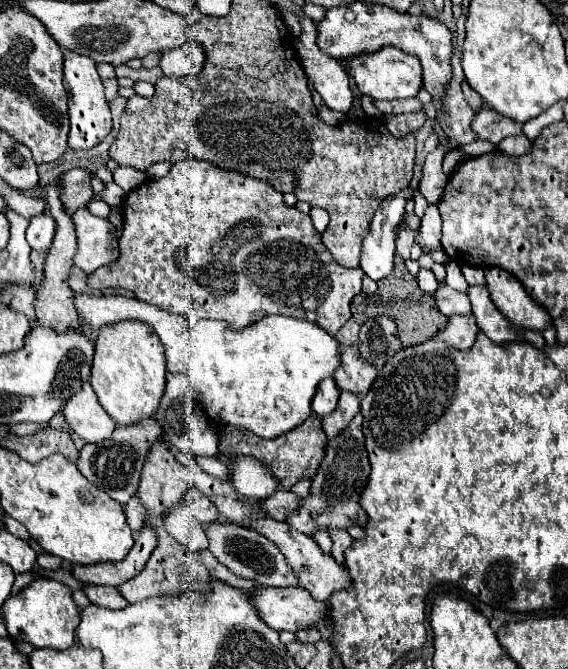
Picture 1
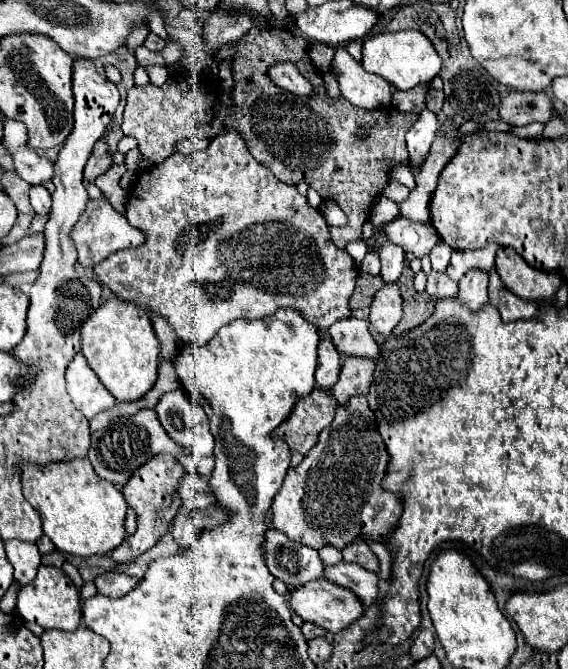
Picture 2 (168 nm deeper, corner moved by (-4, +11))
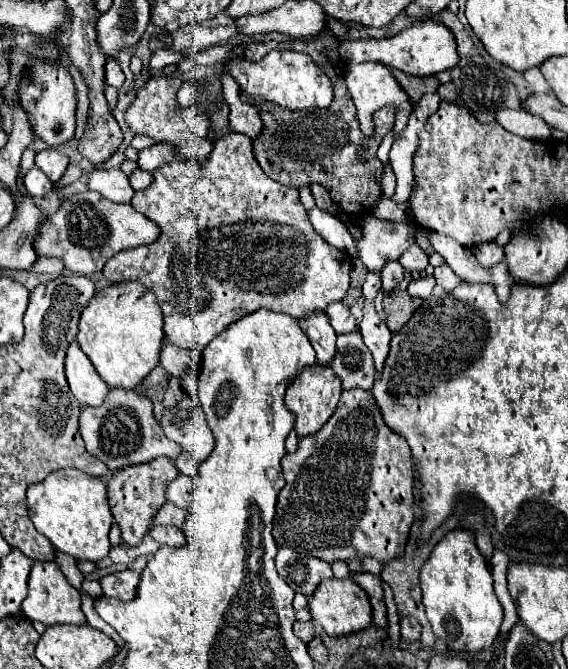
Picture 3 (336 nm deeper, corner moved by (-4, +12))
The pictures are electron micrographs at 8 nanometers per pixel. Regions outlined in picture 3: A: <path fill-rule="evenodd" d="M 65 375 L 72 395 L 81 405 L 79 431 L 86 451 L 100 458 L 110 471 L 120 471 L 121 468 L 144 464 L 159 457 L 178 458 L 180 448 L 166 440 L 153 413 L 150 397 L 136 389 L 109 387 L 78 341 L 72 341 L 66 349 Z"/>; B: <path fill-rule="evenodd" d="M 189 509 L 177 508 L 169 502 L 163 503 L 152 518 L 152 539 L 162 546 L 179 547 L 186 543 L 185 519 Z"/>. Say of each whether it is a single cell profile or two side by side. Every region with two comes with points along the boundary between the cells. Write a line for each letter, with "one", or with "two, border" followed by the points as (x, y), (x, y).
A: two, border (109, 387), (100, 405), (81, 407)
B: two, border (151, 527), (159, 524), (183, 527)

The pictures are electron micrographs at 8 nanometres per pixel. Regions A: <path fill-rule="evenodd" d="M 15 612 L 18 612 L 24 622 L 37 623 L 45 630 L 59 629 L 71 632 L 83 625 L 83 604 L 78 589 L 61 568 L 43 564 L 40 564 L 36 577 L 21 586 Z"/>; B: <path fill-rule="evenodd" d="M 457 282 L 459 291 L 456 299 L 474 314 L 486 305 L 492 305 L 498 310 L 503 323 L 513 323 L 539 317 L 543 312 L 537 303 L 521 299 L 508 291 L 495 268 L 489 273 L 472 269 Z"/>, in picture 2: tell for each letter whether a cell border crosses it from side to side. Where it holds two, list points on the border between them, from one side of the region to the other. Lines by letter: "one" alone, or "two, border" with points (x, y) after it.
A: one
B: two, border (488, 273), (486, 289), (489, 304)

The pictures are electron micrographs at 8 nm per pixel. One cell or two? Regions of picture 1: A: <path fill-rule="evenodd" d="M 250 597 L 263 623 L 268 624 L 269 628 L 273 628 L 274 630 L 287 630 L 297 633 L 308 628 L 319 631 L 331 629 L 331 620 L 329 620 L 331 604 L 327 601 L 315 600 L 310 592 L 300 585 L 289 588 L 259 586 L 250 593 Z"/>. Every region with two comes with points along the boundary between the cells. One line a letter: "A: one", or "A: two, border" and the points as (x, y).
A: one

